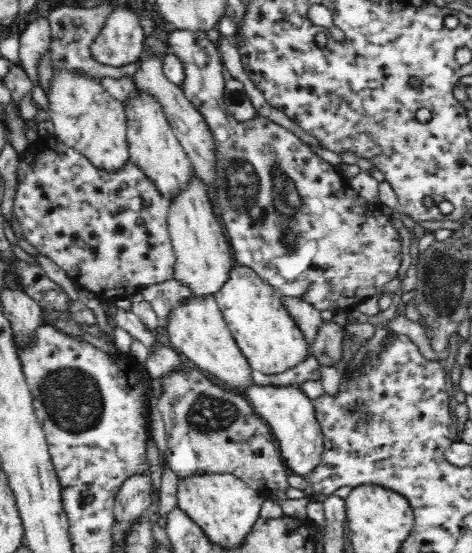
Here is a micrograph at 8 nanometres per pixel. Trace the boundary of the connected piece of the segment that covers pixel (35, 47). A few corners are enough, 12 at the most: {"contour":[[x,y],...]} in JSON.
{"contour":[[38,17],[22,29],[19,60],[32,80],[50,47],[50,26]]}

